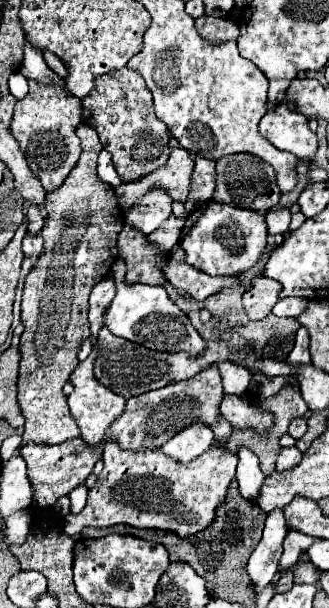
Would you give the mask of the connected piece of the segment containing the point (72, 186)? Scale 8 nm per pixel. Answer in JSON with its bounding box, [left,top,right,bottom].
[18,124,124,446]

